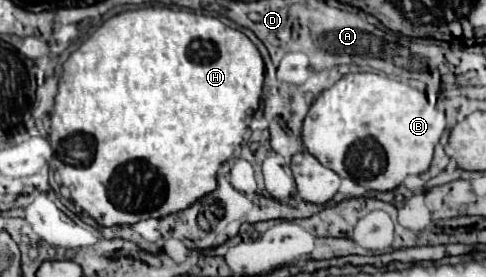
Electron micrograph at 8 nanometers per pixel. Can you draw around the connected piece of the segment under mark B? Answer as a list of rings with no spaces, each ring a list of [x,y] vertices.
[[[351,73],[325,89],[311,105],[303,123],[303,145],[321,165],[339,177],[349,177],[365,189],[393,191],[407,175],[419,175],[429,169],[433,149],[445,131],[445,115],[427,101],[427,95],[407,83],[379,73]]]

